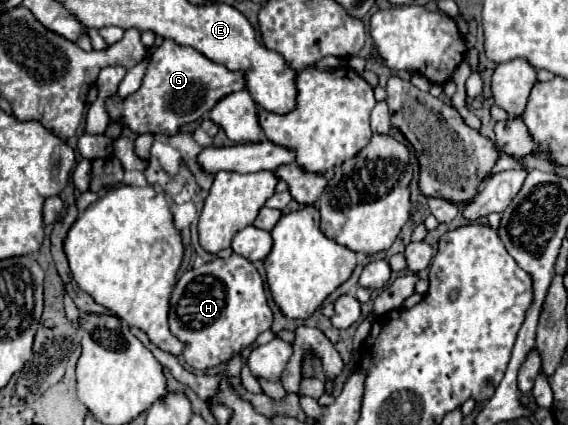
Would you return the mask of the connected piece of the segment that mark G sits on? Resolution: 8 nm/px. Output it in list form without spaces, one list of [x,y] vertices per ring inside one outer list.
[[[166,39],[154,53],[146,75],[142,79],[142,87],[120,101],[112,97],[108,101],[108,113],[112,121],[120,121],[136,133],[168,133],[174,135],[186,123],[208,115],[218,99],[232,91],[246,89],[244,71],[230,71],[224,65],[218,65],[206,59],[192,47],[180,47],[174,41]]]

